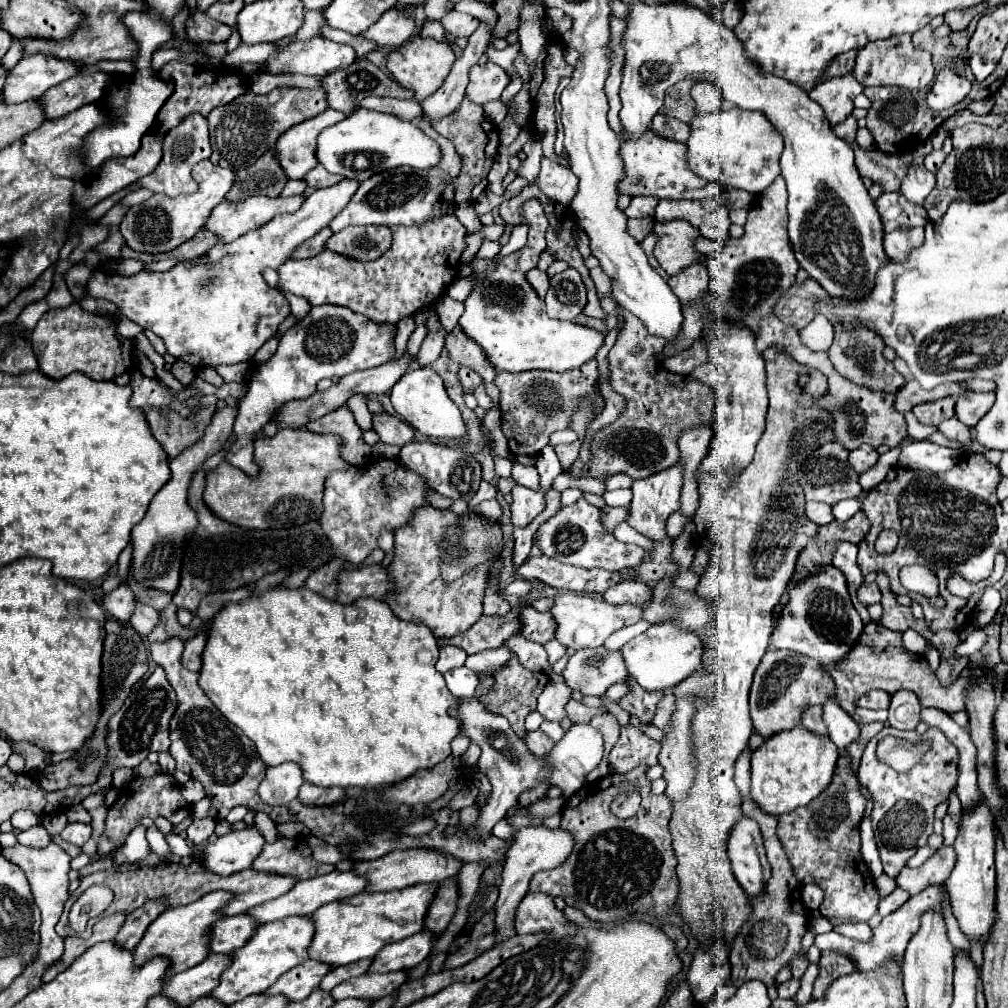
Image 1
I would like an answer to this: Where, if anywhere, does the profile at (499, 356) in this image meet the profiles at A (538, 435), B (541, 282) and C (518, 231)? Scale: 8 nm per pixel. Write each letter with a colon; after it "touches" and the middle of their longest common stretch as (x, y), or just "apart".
A: touches (546, 369)
B: touches (531, 285)
C: touches (516, 250)

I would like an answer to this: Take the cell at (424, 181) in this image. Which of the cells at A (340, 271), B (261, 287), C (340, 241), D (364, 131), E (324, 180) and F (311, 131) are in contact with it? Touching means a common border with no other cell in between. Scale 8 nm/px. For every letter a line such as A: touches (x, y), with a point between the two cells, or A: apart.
A: touches (413, 224)
B: touches (345, 205)
C: touches (363, 225)
D: touches (412, 166)
E: apart
F: apart

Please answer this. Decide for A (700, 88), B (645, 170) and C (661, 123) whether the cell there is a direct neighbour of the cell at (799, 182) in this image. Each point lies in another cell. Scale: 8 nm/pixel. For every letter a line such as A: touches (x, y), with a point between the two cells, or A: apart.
A: touches (716, 85)
B: touches (636, 138)
C: touches (652, 120)

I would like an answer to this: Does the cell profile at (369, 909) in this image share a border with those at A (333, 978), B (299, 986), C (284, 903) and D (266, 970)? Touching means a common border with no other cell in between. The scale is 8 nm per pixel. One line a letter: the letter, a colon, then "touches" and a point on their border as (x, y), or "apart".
A: touches (352, 962)
B: touches (321, 961)
C: touches (338, 900)
D: touches (312, 936)

